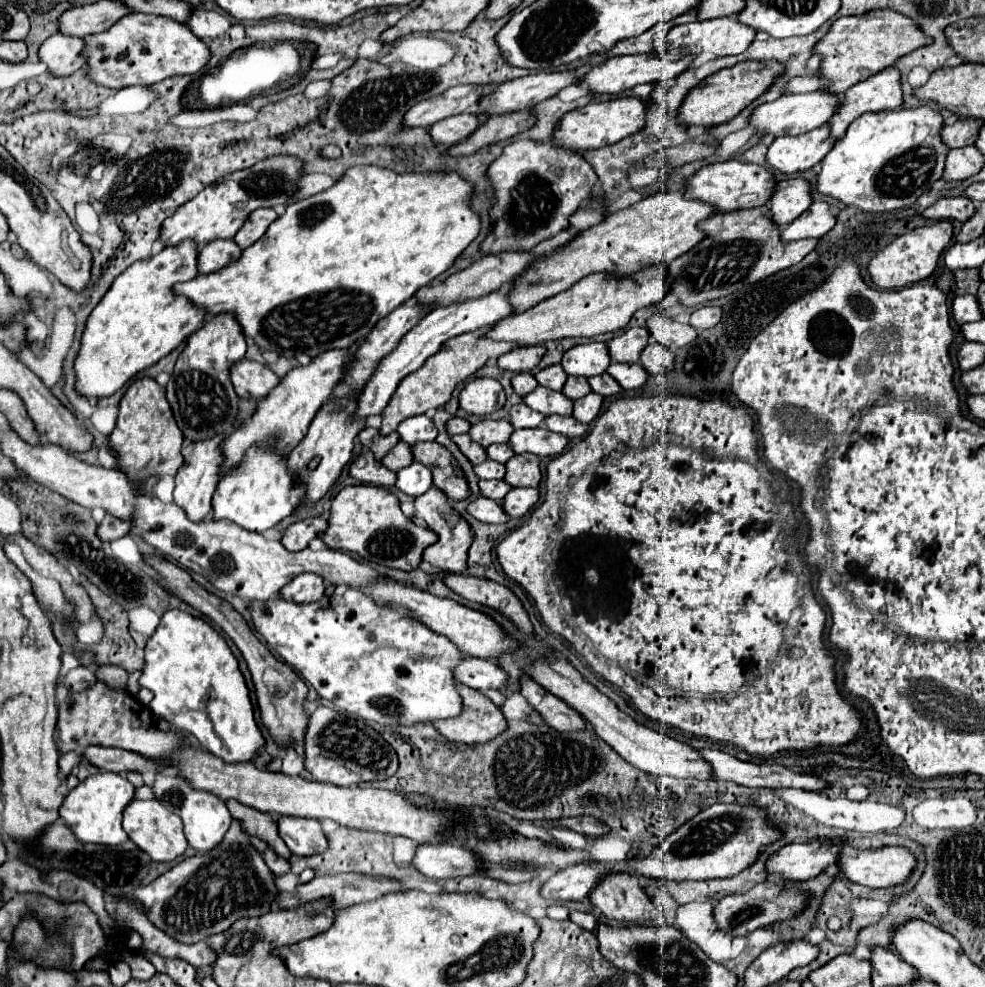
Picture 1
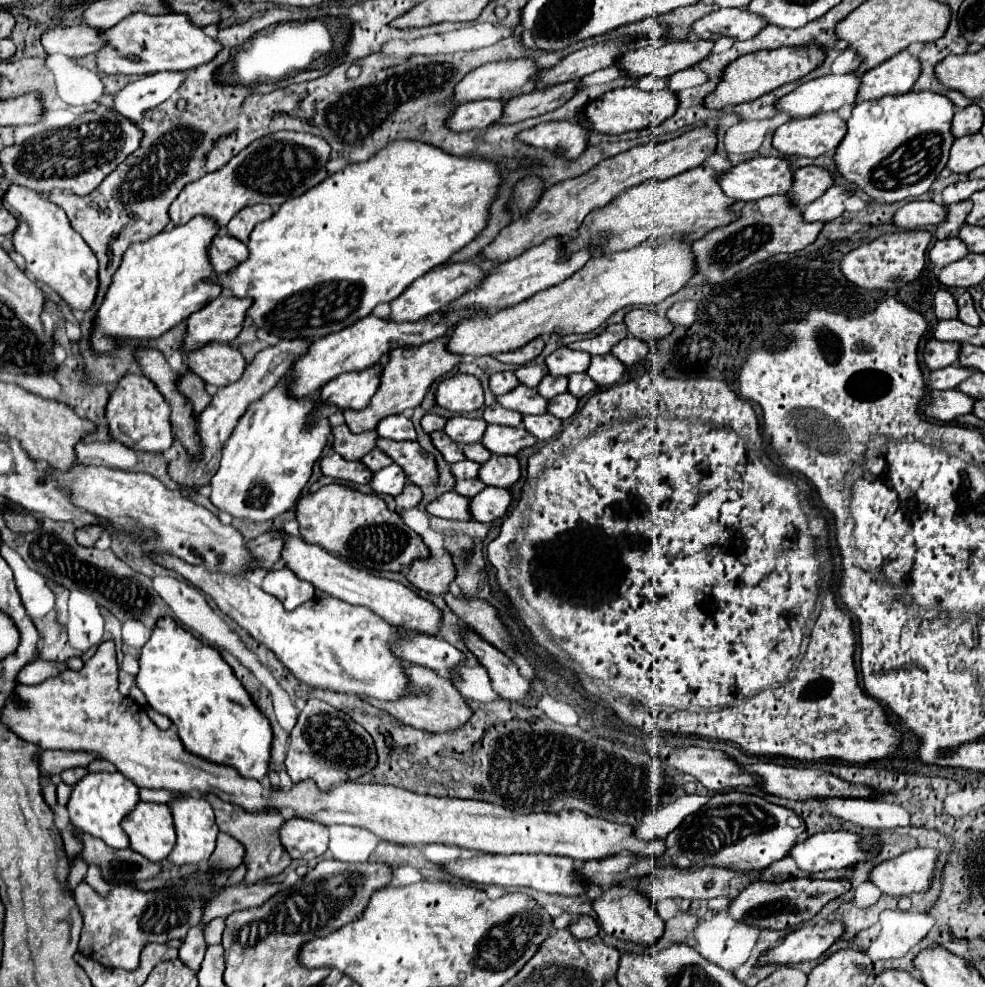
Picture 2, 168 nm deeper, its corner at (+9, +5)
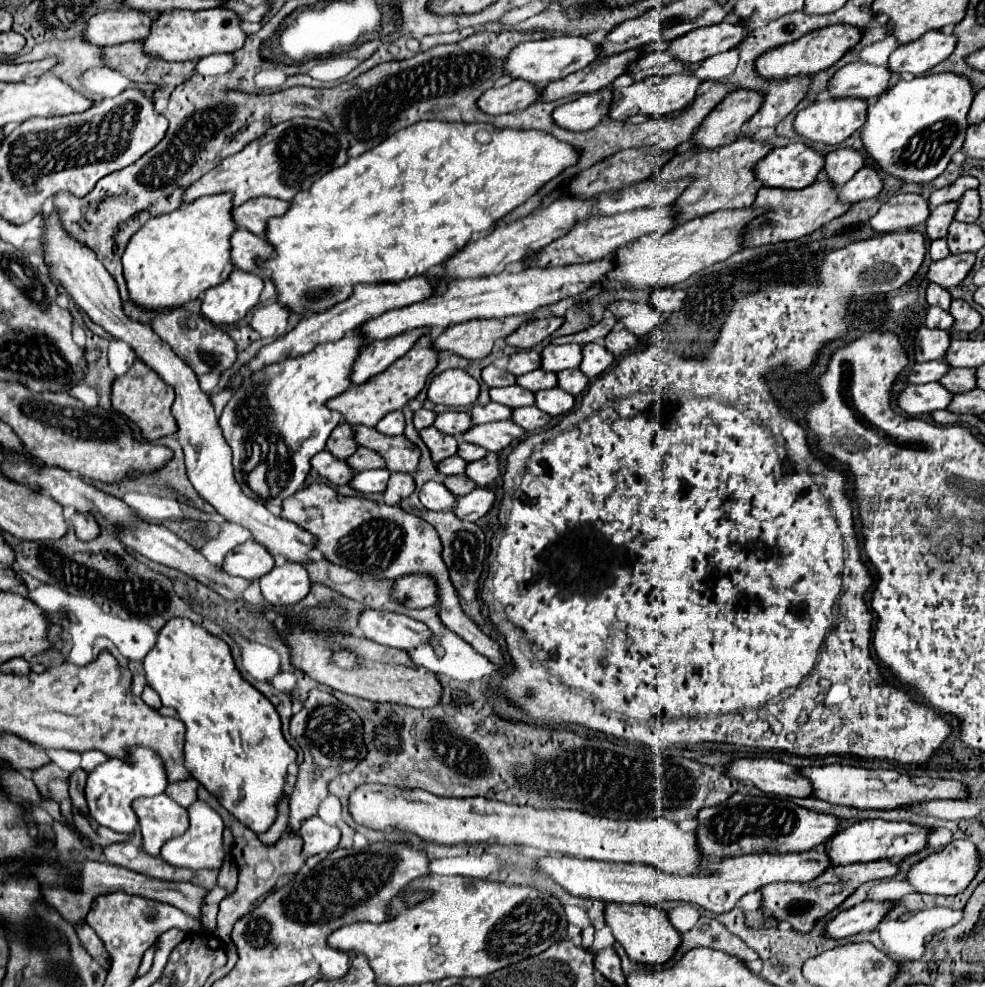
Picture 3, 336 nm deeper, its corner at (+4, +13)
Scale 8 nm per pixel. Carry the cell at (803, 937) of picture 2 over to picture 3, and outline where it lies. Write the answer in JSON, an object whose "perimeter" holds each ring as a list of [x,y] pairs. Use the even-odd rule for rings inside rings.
{"perimeter":[[[866,900],[846,912],[840,912],[828,922],[826,932],[832,938],[848,938],[858,932],[872,932],[878,928],[882,918],[892,910],[890,900]]]}

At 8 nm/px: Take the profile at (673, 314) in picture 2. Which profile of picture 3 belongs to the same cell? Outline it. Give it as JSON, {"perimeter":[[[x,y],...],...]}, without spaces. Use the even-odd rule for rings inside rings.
{"perimeter":[[[656,288],[650,292],[650,306],[654,306],[662,314],[670,314],[682,308],[682,302],[686,298],[684,290],[672,290],[672,288]]]}

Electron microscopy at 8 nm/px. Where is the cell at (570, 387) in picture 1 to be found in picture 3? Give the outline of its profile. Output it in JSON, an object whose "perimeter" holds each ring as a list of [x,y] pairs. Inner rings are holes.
{"perimeter":[[[532,370],[526,376],[518,376],[516,384],[530,390],[530,392],[538,392],[544,388],[554,388],[556,386],[556,374],[544,372],[544,370]]]}

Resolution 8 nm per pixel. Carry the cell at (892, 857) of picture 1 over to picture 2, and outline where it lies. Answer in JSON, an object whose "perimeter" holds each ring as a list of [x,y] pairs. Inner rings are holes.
{"perimeter":[[[913,848],[897,858],[877,864],[869,872],[871,884],[883,894],[907,896],[911,892],[923,892],[933,876],[937,852],[933,848]]]}

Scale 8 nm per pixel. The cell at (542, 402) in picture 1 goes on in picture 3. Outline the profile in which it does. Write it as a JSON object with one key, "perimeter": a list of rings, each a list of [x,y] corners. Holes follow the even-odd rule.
{"perimeter":[[[506,386],[506,388],[490,388],[490,400],[504,404],[508,408],[520,408],[520,406],[532,406],[534,404],[534,392],[528,392],[524,388]]]}

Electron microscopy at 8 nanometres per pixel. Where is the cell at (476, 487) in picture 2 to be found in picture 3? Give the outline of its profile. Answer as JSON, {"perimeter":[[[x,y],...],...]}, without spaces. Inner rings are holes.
{"perimeter":[[[464,474],[446,476],[442,484],[444,484],[454,496],[466,496],[466,494],[470,494],[470,492],[476,488],[476,484],[472,484],[472,480],[470,480],[468,476],[464,476]]]}

